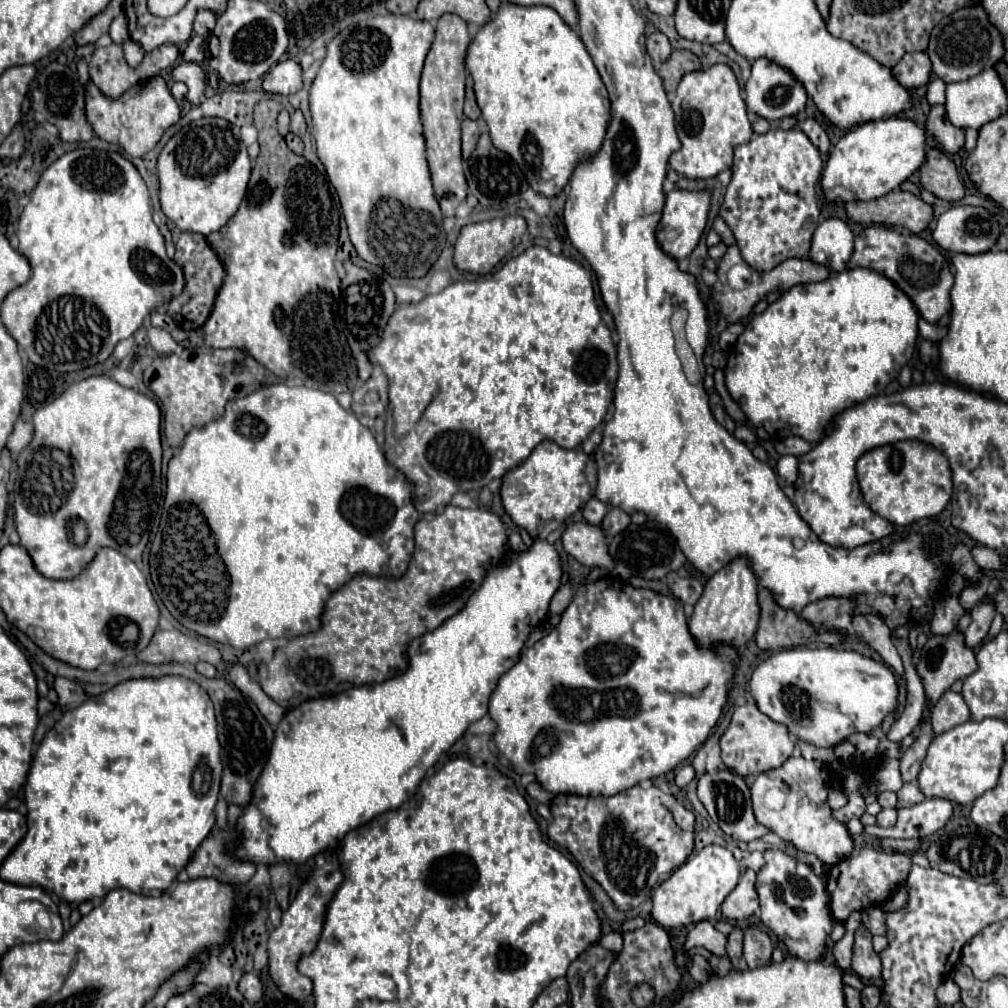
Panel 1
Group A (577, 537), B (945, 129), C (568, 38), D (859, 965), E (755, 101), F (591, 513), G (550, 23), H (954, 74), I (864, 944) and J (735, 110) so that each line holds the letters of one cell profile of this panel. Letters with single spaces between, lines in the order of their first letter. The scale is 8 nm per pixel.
A
B
C G
D I
E
F
H
J

